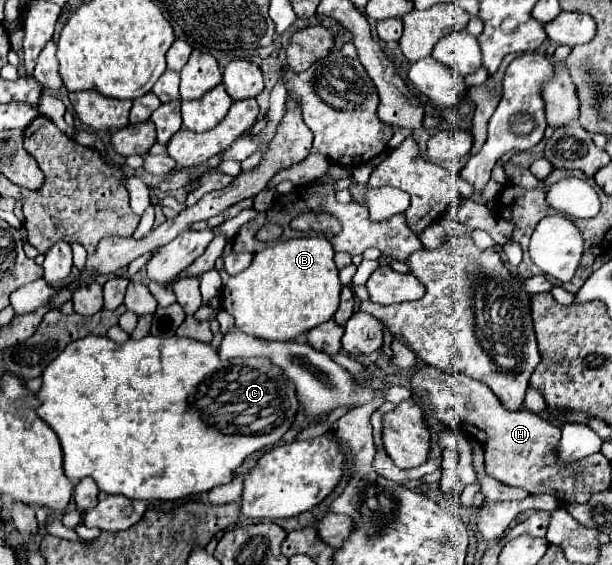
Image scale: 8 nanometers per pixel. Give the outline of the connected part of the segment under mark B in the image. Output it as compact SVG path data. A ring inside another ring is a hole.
M324 234L283 240L273 246L267 246L253 256L249 268L227 280L227 284L219 294L221 306L235 318L235 326L249 336L263 340L289 340L299 334L305 334L313 326L319 326L325 320L333 318L339 306L341 282L339 282L339 270L333 262L333 254L335 252Z

